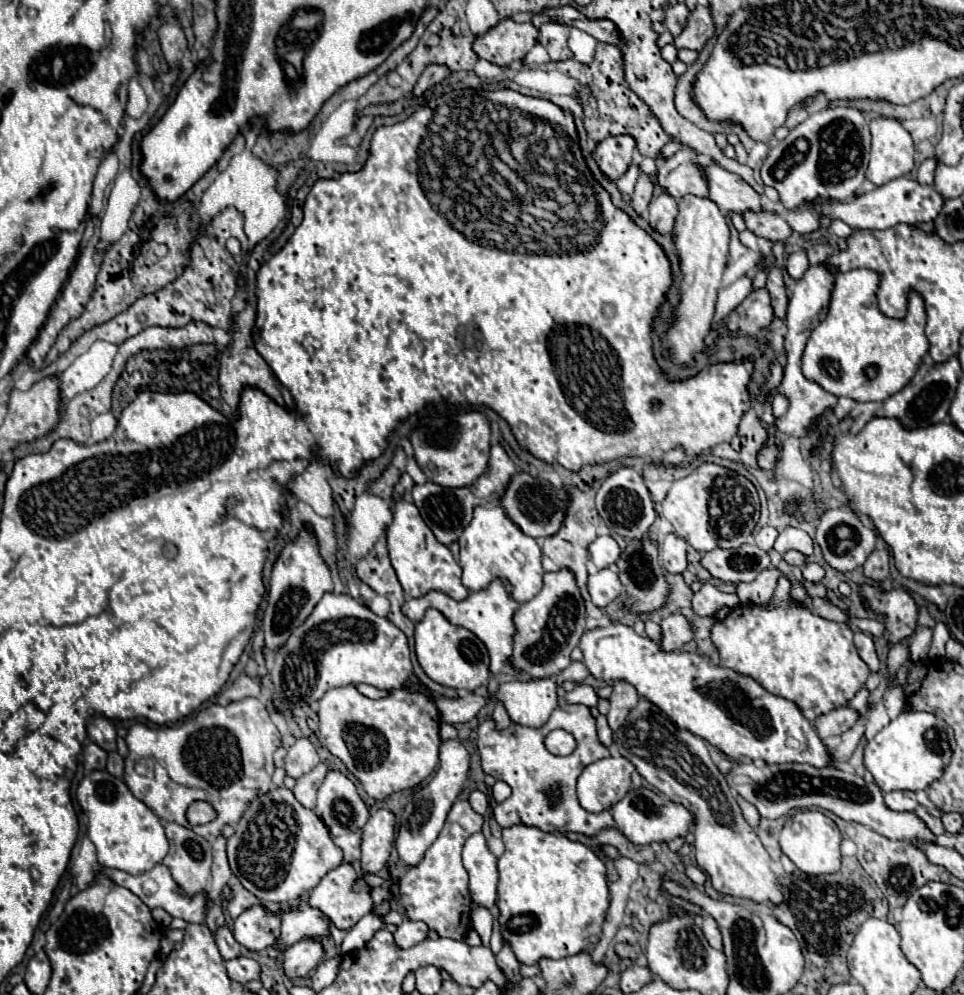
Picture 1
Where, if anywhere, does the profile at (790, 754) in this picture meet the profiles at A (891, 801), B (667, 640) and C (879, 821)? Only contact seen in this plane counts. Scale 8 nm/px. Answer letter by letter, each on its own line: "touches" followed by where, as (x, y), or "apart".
A: apart
B: touches (666, 651)
C: touches (783, 762)

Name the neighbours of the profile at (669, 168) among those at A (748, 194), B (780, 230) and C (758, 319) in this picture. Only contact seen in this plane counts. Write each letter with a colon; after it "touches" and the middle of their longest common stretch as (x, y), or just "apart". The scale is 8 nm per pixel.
A: touches (705, 181)
B: apart
C: apart

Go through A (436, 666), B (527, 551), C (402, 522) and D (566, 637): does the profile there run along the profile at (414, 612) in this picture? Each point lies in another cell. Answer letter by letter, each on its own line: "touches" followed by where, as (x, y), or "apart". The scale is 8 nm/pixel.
A: touches (464, 628)
B: touches (502, 586)
C: touches (442, 592)
D: touches (512, 642)

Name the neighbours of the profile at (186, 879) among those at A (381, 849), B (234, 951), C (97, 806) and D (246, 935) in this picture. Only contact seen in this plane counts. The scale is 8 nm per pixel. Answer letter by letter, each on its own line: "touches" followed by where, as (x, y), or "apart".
A: apart
B: apart
C: touches (168, 842)
D: apart

